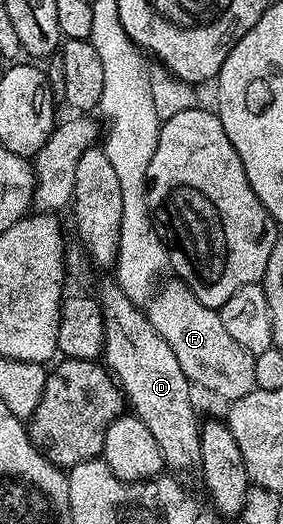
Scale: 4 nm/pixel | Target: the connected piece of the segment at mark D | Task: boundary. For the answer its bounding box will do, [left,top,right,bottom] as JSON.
[96,283,200,469]

